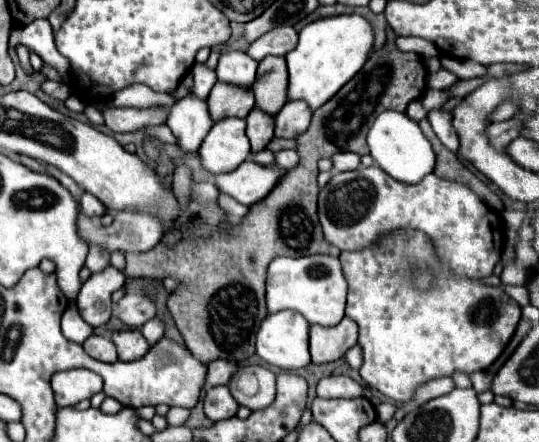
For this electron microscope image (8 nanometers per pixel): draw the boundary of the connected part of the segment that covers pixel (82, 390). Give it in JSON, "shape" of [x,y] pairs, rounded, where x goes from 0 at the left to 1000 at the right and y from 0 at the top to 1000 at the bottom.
{"shape":[[[137,833],[96,851],[96,882],[108,923],[137,919],[189,882],[189,855],[160,833]]]}

